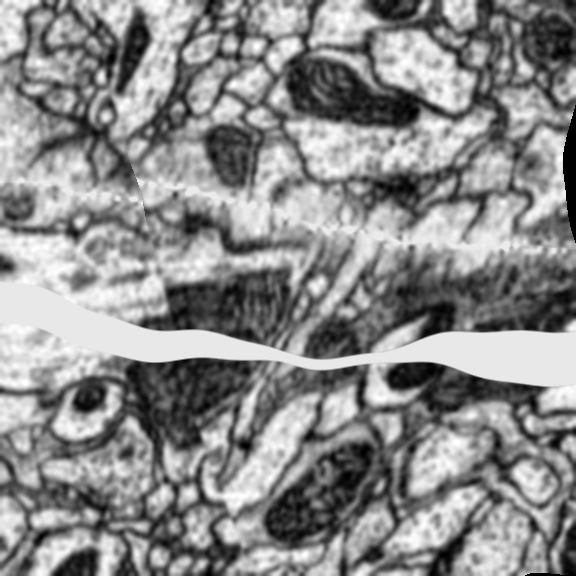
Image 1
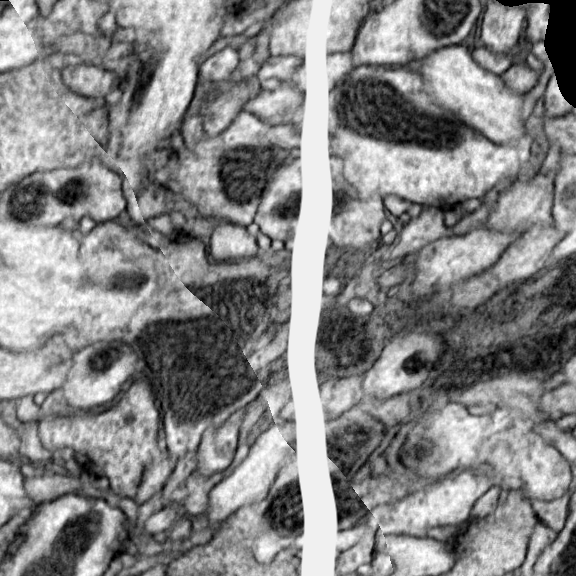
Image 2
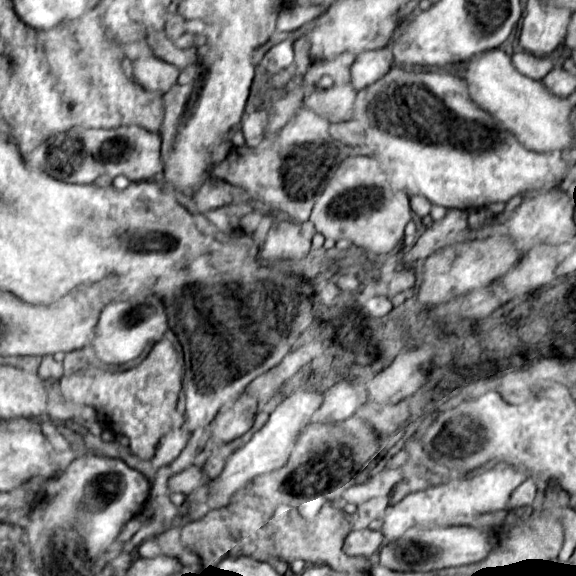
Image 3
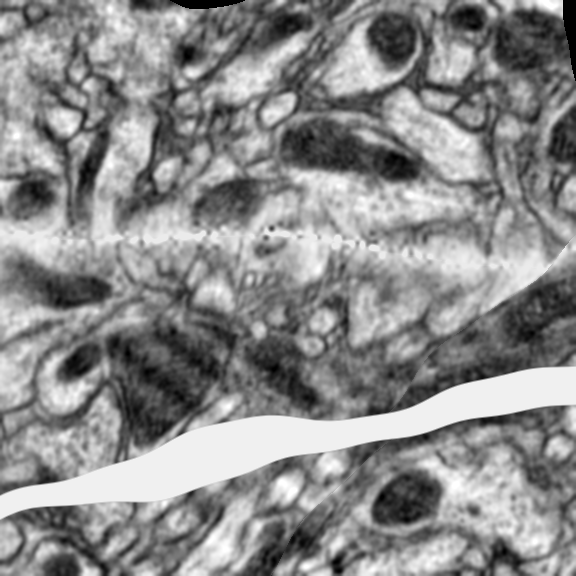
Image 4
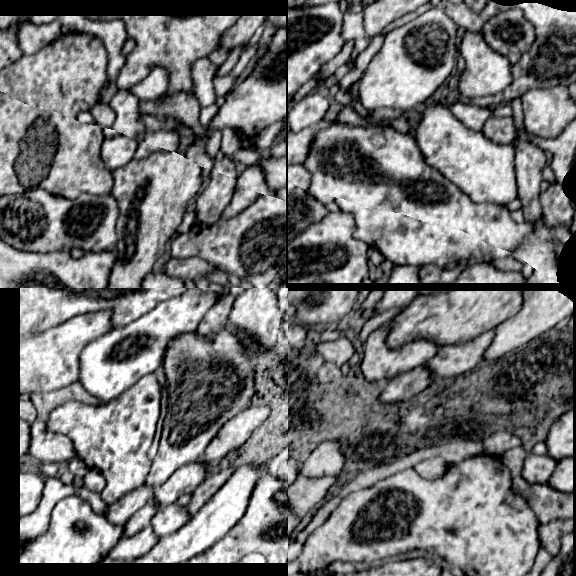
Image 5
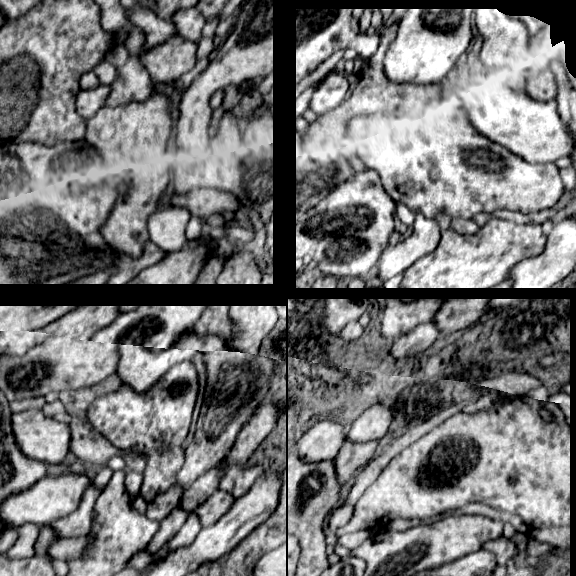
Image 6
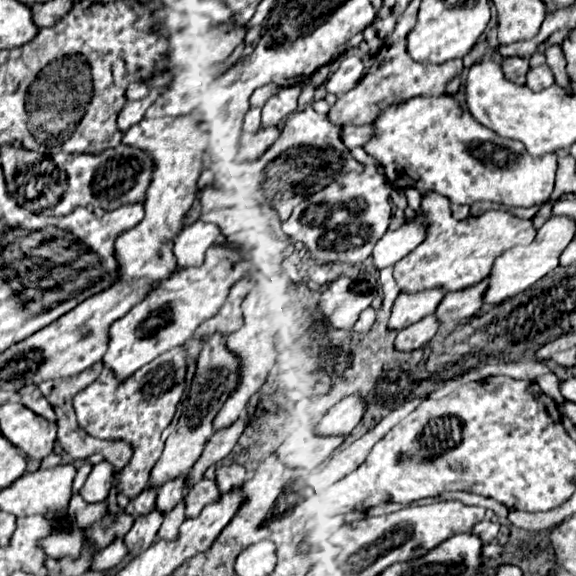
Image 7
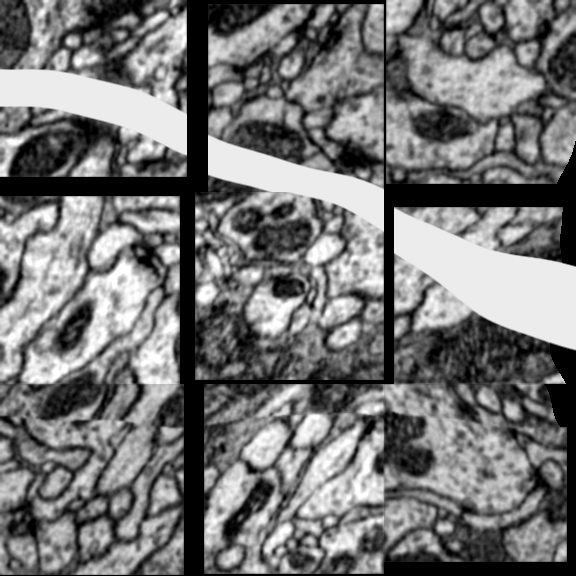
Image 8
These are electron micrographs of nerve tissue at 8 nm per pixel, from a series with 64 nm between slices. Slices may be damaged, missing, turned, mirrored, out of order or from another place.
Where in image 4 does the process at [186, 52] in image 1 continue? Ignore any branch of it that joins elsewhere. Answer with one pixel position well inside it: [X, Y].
[189, 105]

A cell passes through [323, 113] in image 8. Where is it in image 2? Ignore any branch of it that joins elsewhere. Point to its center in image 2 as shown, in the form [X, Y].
[287, 135]

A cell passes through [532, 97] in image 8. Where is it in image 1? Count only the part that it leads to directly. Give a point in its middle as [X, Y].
[409, 59]

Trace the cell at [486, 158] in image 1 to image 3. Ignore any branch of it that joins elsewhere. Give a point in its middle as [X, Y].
[546, 220]

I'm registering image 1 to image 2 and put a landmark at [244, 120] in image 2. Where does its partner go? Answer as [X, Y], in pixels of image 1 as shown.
[229, 101]

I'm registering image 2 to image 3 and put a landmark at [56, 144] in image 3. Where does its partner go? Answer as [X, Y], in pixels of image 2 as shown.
[21, 186]

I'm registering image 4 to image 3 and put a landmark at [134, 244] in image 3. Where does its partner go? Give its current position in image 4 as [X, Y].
[65, 294]

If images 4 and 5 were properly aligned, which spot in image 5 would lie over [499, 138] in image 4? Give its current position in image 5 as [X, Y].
[522, 154]

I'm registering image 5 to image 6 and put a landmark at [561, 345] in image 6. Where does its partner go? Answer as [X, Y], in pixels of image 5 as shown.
[542, 405]

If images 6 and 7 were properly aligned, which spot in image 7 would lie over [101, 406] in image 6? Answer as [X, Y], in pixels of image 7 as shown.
[80, 398]

